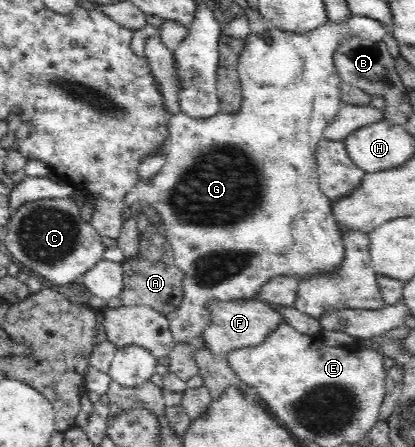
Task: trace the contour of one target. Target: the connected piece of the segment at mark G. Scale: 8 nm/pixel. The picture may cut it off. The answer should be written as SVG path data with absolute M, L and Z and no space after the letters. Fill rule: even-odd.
M355 16L353 20L347 24L335 24L331 21L325 24L324 27L317 28L313 32L305 32L303 34L292 31L281 31L274 28L267 30L263 34L249 34L245 50L238 58L238 75L240 76L240 85L242 86L242 103L237 113L225 114L217 113L211 118L200 119L187 116L185 113L173 114L168 124L169 138L165 146L165 160L162 170L157 173L152 179L145 183L143 179L137 180L136 187L128 192L123 200L125 209L134 202L143 202L145 205L151 205L156 209L156 212L161 216L164 235L167 237L174 252L175 264L182 272L182 298L174 312L169 316L169 330L171 331L173 340L176 343L195 342L195 338L201 338L204 332L208 330L210 324L214 320L212 316L211 302L231 302L240 299L252 299L253 294L258 294L260 288L269 282L275 276L289 276L292 274L300 281L309 276L310 273L324 270L331 272L333 268L337 268L337 264L341 264L341 258L345 245L341 240L340 226L336 223L332 200L321 192L318 172L316 168L317 147L324 138L323 132L329 123L337 116L340 104L343 102L340 95L340 86L342 80L338 75L337 69L333 62L333 52L337 48L337 44L347 38L350 32L353 32L357 37L363 37L373 42L381 42L383 37L390 32L391 28L385 23L375 20L367 16Z

